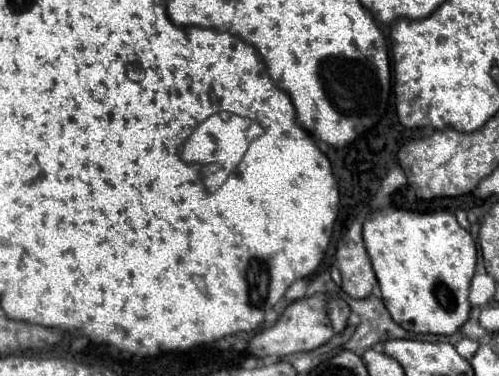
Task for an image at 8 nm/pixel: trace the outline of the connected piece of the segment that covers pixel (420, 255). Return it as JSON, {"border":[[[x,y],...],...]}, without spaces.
{"border":[[[395,207],[375,211],[363,223],[363,241],[393,321],[413,333],[453,335],[469,317],[469,285],[477,249],[453,213],[413,213]]]}

